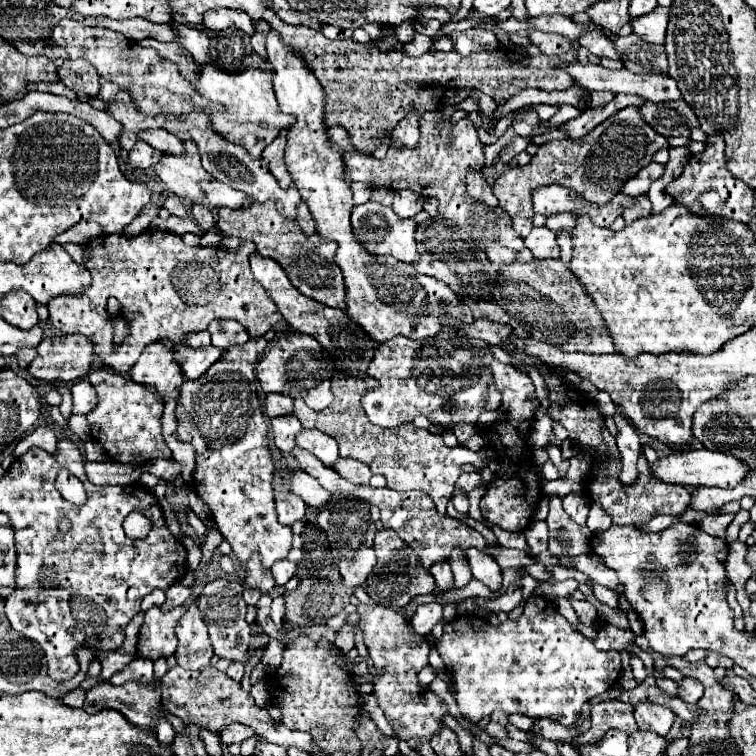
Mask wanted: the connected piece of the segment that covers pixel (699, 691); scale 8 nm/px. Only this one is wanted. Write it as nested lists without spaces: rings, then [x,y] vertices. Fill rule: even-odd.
[[[683,677],[683,681],[679,683],[679,697],[683,701],[689,701],[695,705],[703,697],[703,685],[697,679]]]

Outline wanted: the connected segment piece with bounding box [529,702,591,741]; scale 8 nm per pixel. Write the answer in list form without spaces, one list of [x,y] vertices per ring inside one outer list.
[[[589,702],[584,703],[579,723],[569,725],[569,727],[563,727],[563,725],[559,725],[559,723],[549,721],[549,719],[537,719],[537,721],[533,723],[533,727],[529,729],[529,735],[531,735],[531,737],[551,739],[551,741],[571,741],[571,739],[575,739],[577,735],[585,733],[585,729],[588,730],[590,728],[590,723],[588,722],[590,711],[591,704]]]

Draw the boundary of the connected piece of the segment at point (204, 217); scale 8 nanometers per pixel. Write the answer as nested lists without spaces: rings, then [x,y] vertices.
[[[197,201],[197,203],[191,205],[191,215],[193,215],[193,221],[195,221],[203,231],[215,229],[215,217],[213,217],[211,209],[207,209],[201,201]]]

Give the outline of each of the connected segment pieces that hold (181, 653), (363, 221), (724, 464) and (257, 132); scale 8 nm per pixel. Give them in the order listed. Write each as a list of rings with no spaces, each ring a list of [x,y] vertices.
[[[193,601],[187,613],[181,617],[177,625],[177,639],[179,639],[175,651],[177,665],[195,671],[211,663],[213,645],[207,635],[207,625],[201,619],[201,613],[197,609],[197,601]]]
[[[365,203],[365,205],[355,205],[353,215],[353,233],[355,239],[373,255],[393,255],[399,261],[413,263],[419,259],[417,253],[417,241],[415,241],[415,221],[413,219],[399,219],[391,207],[379,205],[379,203]]]
[[[707,449],[689,451],[689,453],[673,453],[669,457],[661,457],[657,463],[651,463],[649,469],[651,469],[651,475],[655,479],[669,483],[669,485],[683,485],[683,487],[687,487],[687,485],[689,487],[701,487],[701,485],[735,487],[749,473],[749,469],[739,459],[735,459],[733,455],[727,455],[721,451],[707,451]]]
[[[199,65],[199,81],[195,89],[205,95],[209,101],[223,105],[223,109],[205,109],[205,113],[211,113],[211,129],[225,137],[231,143],[237,143],[249,151],[251,157],[261,157],[261,151],[265,145],[273,141],[275,133],[275,119],[279,105],[275,101],[273,83],[271,83],[271,71],[265,69],[245,69],[241,73],[227,73],[221,71],[215,65]]]

